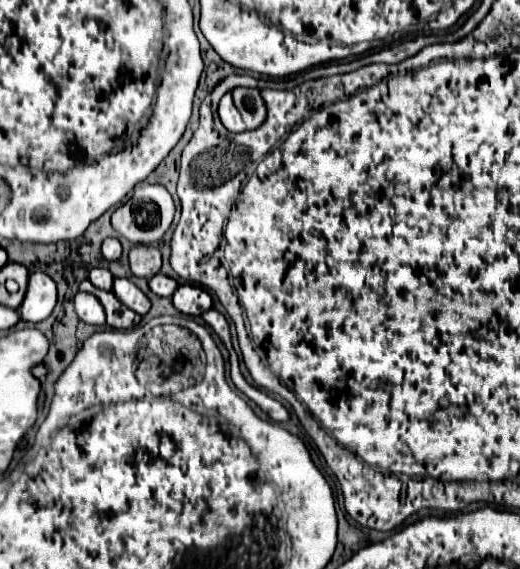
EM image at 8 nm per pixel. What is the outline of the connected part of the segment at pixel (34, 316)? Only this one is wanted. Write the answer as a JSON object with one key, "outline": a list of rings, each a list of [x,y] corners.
{"outline":[[[34,272],[28,278],[26,298],[18,306],[18,314],[24,322],[42,322],[46,320],[56,306],[56,284],[44,272]]]}

